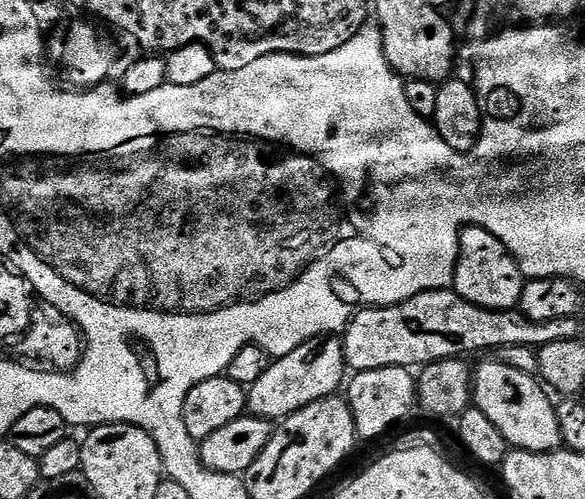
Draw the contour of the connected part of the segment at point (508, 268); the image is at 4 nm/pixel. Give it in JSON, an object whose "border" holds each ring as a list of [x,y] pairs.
{"border":[[[468,226],[459,236],[453,291],[461,298],[489,310],[515,310],[523,293],[525,277],[511,251],[489,230]]]}

